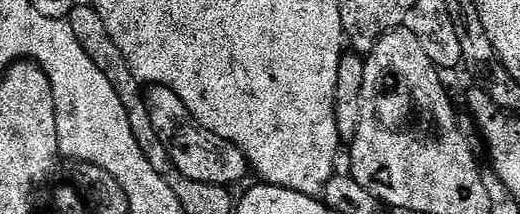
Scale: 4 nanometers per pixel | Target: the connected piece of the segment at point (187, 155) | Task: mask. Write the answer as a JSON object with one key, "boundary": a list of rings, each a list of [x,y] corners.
{"boundary":[[[152,85],[148,90],[145,106],[149,122],[160,142],[169,153],[173,166],[189,182],[202,182],[205,188],[229,188],[245,174],[249,165],[237,149],[217,145],[201,128],[189,118],[184,104],[165,86]]]}

